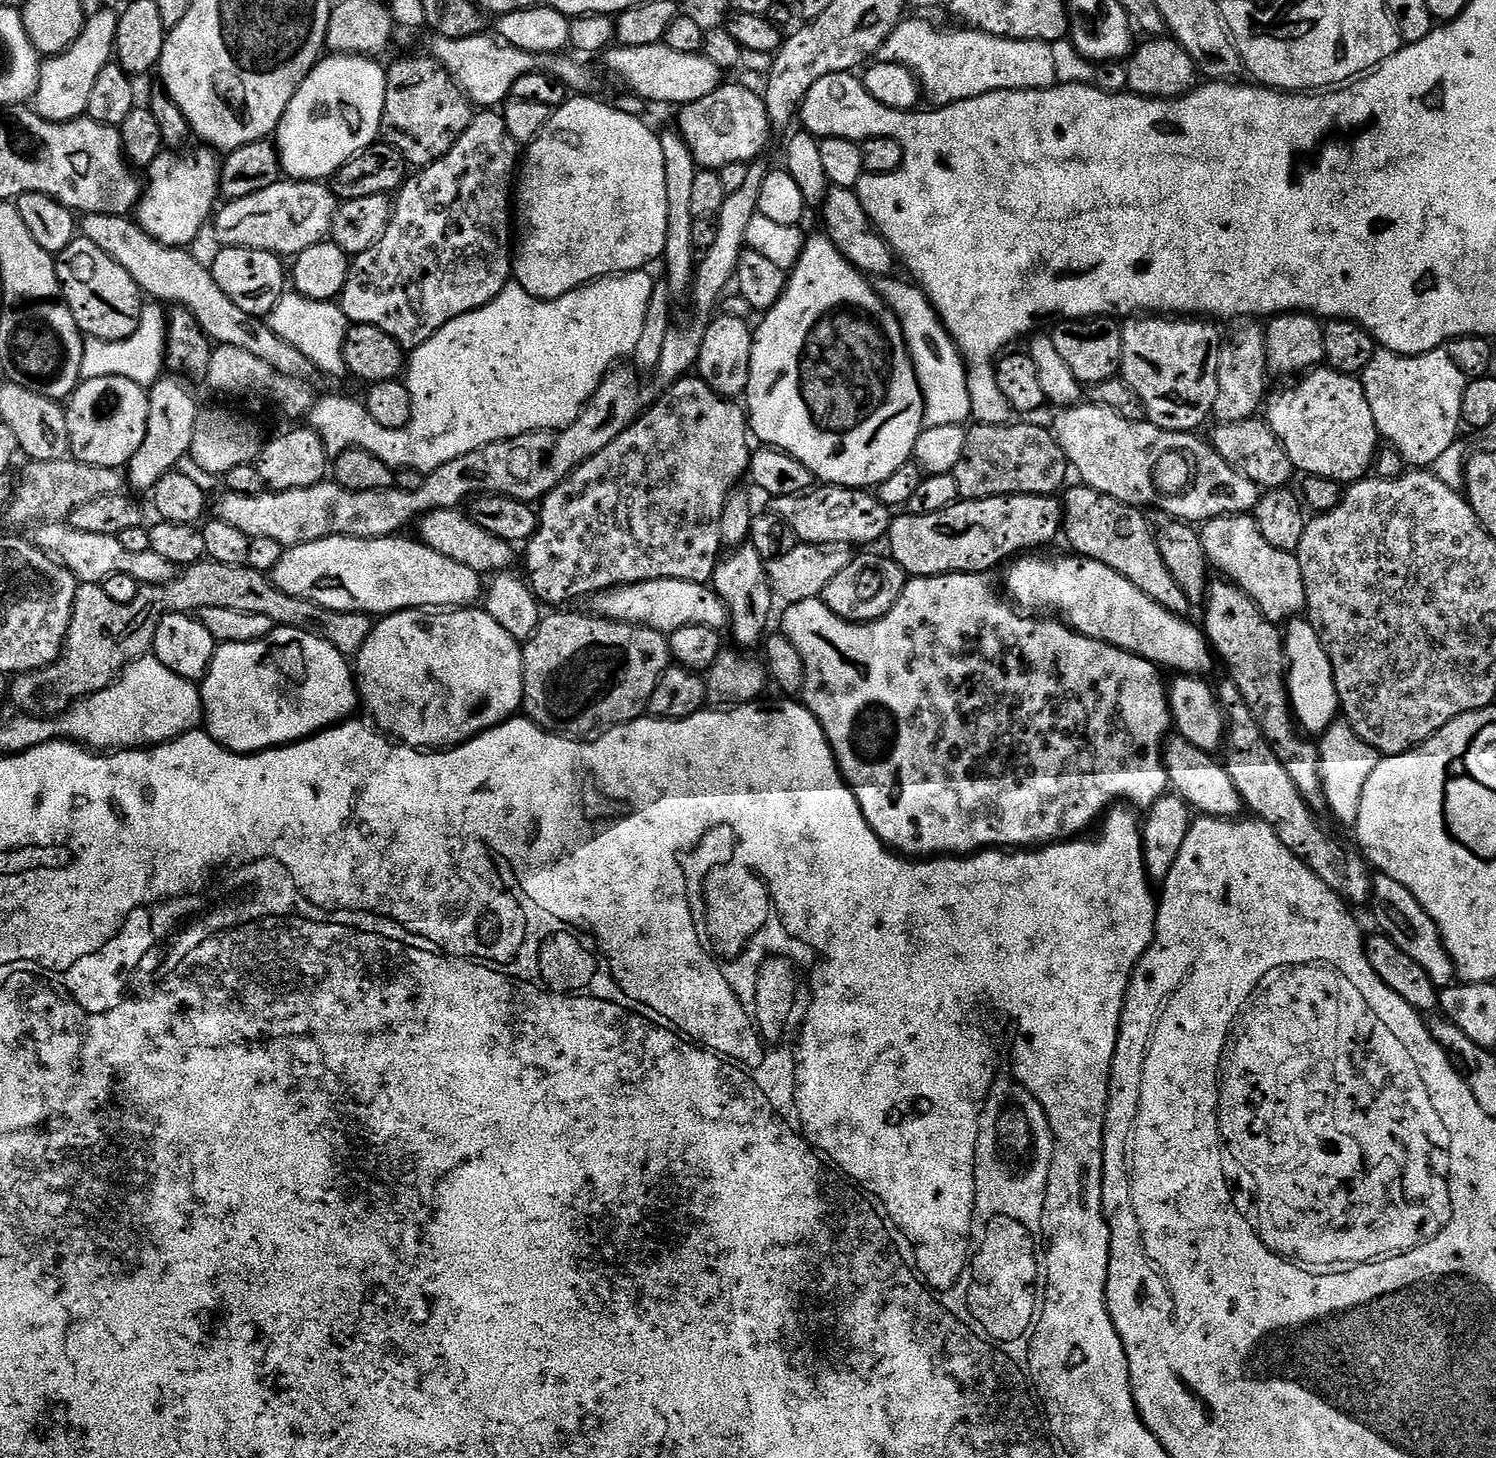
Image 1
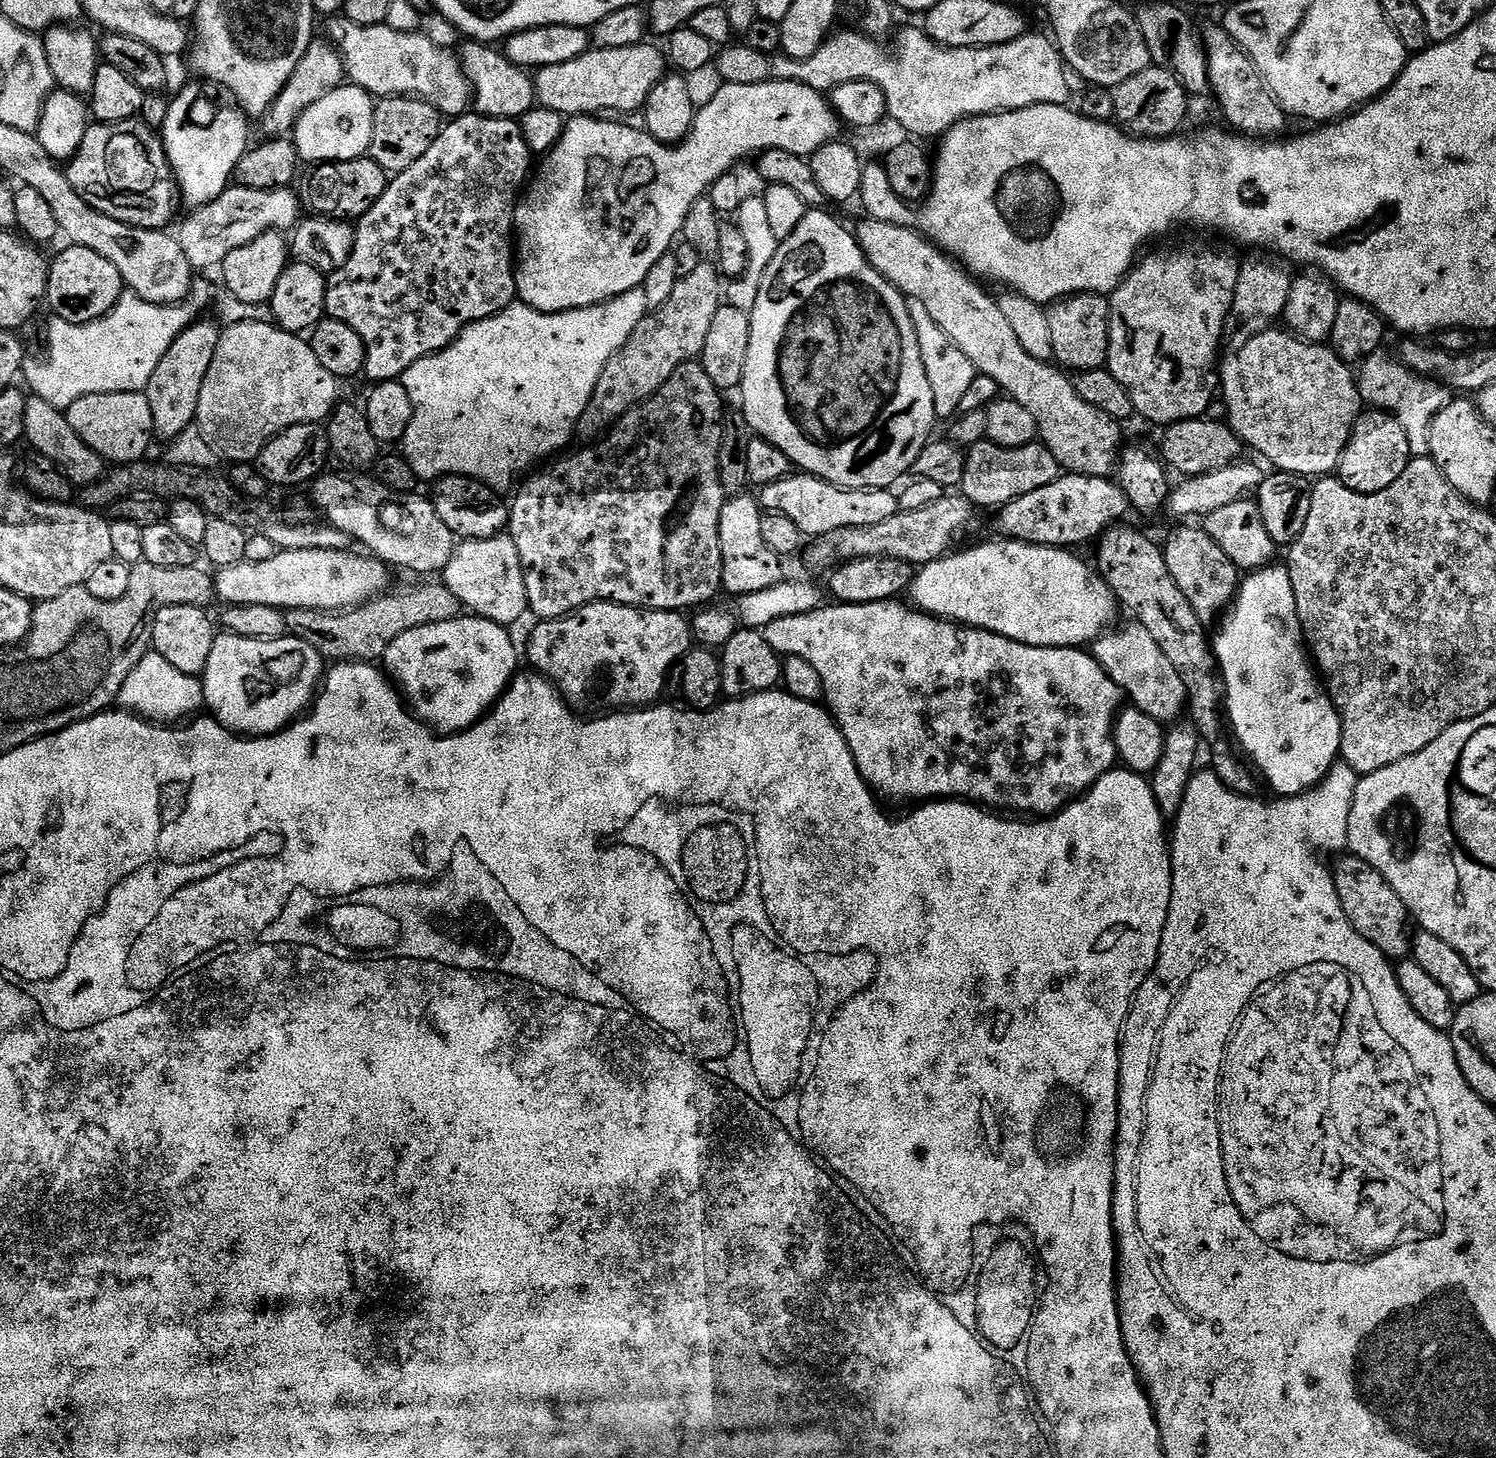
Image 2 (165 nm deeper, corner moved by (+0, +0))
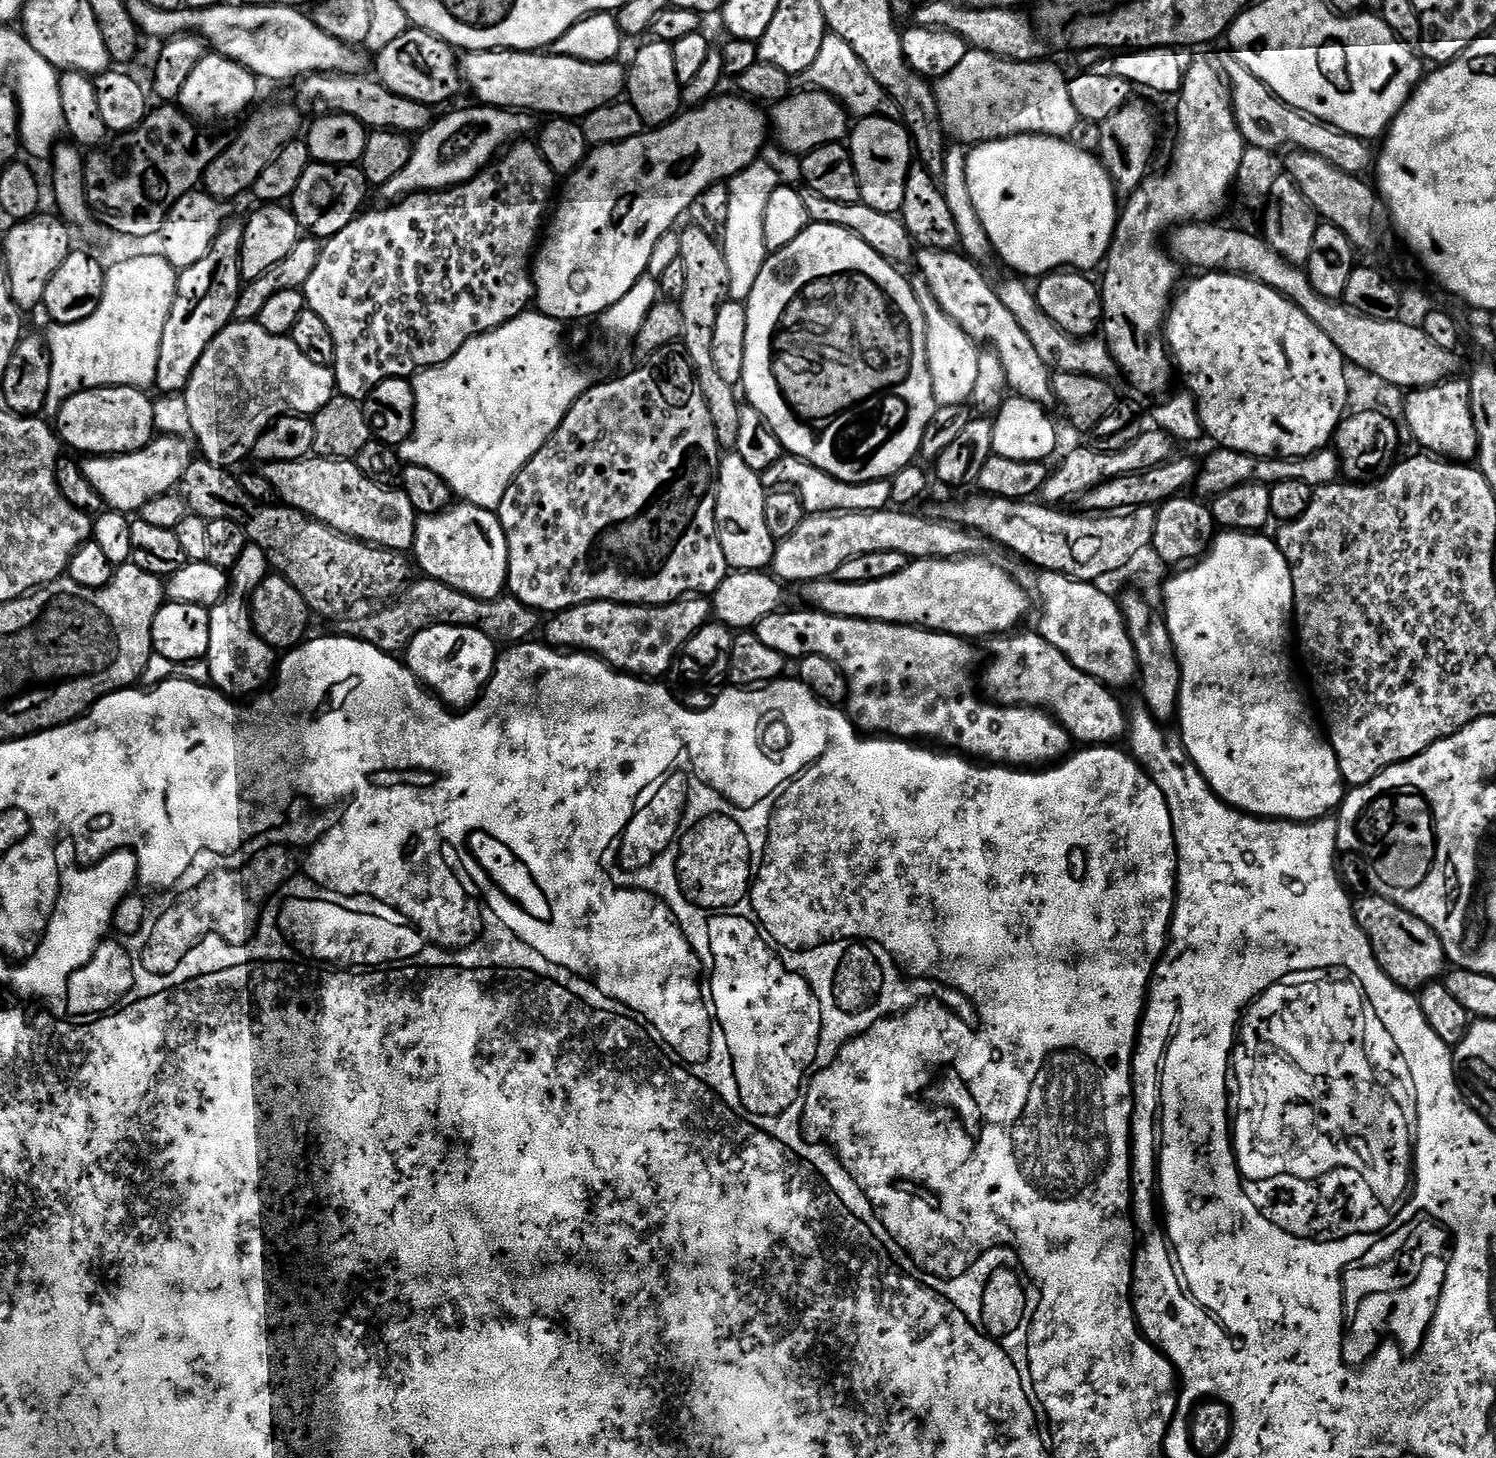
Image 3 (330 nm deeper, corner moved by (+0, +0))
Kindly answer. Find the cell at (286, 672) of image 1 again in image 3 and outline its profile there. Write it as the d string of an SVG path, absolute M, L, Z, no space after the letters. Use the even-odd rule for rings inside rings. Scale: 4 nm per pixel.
M248 543L246 550L242 550L242 555L238 558L236 565L230 569L230 580L234 585L234 592L244 596L244 600L240 596L229 594L220 603L211 605L210 646L206 665L208 664L208 672L212 675L211 683L225 696L251 697L259 693L273 679L274 650L266 642L262 642L262 638L256 636L256 631L252 628L250 604L245 599L252 589L258 587L269 574L270 565L266 554L257 544Z

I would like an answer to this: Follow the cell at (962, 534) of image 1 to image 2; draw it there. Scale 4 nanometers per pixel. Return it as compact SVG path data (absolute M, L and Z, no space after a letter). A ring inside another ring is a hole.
M1061 474L1050 486L1022 494L1014 502L995 513L999 535L1020 540L1023 544L1041 544L1047 548L1075 549L1075 544L1099 541L1104 531L1123 521L1130 512L1126 494L1115 479L1106 476L1077 476Z

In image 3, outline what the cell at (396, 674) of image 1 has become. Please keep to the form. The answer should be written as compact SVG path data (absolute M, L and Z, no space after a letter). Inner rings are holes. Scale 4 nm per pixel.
M431 624L423 628L412 637L406 649L406 663L416 679L445 705L456 710L463 710L480 699L496 670L497 659L497 645L489 636L453 624Z

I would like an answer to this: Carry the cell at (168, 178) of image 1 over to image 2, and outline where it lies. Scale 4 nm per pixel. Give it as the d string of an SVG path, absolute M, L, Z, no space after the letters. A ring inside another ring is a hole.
M188 84L176 97L168 100L168 113L162 129L168 164L176 181L179 199L188 210L202 208L214 202L234 180L238 162L250 147L249 117L239 107L224 108L209 124L192 121L192 107L200 100L200 88Z

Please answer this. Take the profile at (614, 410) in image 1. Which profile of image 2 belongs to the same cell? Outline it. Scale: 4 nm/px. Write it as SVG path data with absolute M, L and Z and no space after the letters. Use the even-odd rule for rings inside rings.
M702 262L691 274L680 277L670 298L666 298L662 306L651 309L642 322L638 322L634 334L626 338L626 346L606 362L606 370L602 370L602 378L598 378L598 386L594 386L592 391L592 401L580 419L579 435L599 437L607 433L631 408L636 408L662 390L678 366L699 357L702 346L706 346L710 321L714 314L718 314L722 303L720 284L720 269L712 262Z

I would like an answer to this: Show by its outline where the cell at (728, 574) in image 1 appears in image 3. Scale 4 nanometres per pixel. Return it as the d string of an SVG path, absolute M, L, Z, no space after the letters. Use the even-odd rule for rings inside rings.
M735 454L725 455L720 462L720 476L716 480L716 525L729 569L759 572L771 565L778 542L766 526L766 489L760 473L750 470Z

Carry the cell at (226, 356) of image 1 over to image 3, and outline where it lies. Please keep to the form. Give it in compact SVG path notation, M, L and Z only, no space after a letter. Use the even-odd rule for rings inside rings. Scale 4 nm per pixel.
M242 320L227 324L214 342L206 346L182 397L190 410L191 435L198 445L199 455L214 466L232 470L235 464L255 453L258 438L280 417L289 414L315 417L316 412L332 400L335 392L336 374L329 365L310 362L288 336L275 336L258 322Z

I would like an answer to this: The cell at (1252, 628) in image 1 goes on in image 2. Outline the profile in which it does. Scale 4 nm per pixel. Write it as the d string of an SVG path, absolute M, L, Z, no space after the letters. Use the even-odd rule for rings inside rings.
M1188 522L1185 528L1176 528L1168 536L1168 541L1163 541L1162 547L1166 566L1170 574L1174 574L1174 582L1178 582L1178 590L1186 594L1190 606L1201 614L1207 612L1223 613L1235 601L1237 591L1242 579L1241 569L1236 567L1227 554L1222 551L1222 546L1210 538L1203 526Z

